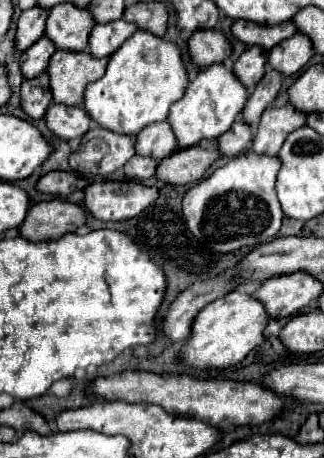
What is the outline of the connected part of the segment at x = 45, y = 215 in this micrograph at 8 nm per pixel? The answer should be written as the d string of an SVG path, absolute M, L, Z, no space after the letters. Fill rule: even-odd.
M56 199L40 201L28 209L22 227L18 227L18 235L28 241L48 241L72 233L84 223L86 213L82 207Z

